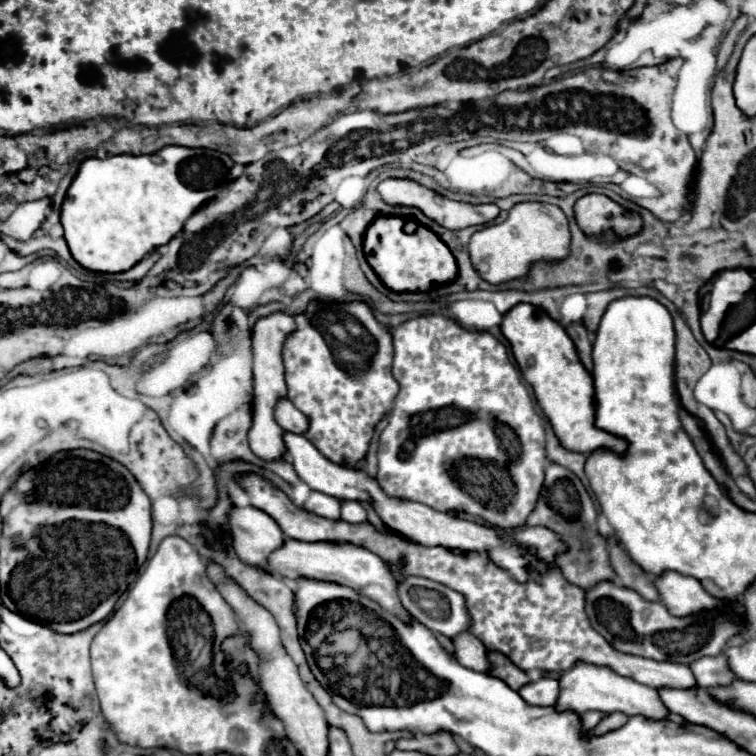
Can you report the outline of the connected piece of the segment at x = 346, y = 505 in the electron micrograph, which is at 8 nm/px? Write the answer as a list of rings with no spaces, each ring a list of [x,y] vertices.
[[[345,500],[341,504],[341,518],[349,524],[363,524],[367,520],[367,512],[357,502]]]

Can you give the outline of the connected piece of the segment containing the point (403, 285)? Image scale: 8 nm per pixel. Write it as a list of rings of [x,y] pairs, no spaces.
[[[379,214],[371,222],[363,236],[363,252],[381,282],[395,292],[427,292],[433,286],[451,282],[457,276],[455,256],[433,230],[419,224],[413,234],[407,234],[401,228],[401,218],[395,216]]]

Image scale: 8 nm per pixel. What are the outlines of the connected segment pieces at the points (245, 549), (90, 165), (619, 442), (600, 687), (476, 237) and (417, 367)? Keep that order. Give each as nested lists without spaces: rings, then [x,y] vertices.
[[[233,506],[227,514],[227,520],[235,552],[239,558],[243,558],[243,562],[251,566],[263,568],[267,550],[275,550],[275,546],[279,546],[279,542],[285,538],[277,522],[253,506]]]
[[[165,146],[155,154],[109,154],[105,158],[85,158],[67,190],[61,208],[61,226],[73,258],[93,272],[125,272],[157,246],[177,236],[185,220],[207,200],[215,198],[221,186],[229,184],[233,160],[215,150]]]
[[[519,304],[503,316],[501,330],[511,344],[513,356],[523,372],[523,378],[531,384],[537,404],[549,418],[549,424],[563,448],[581,454],[593,454],[601,448],[611,450],[615,454],[623,454],[627,450],[625,438],[613,436],[595,426],[593,378],[581,364],[575,344],[557,320],[553,320],[543,308]]]
[[[577,662],[573,668],[561,674],[561,696],[555,706],[571,706],[571,710],[587,712],[587,710],[601,710],[601,712],[623,712],[627,716],[645,716],[651,720],[665,720],[669,716],[669,710],[659,698],[659,692],[655,688],[649,688],[645,684],[635,682],[633,678],[625,678],[617,672],[613,672],[609,666],[595,666]]]
[[[519,202],[509,210],[507,220],[477,230],[469,240],[469,254],[475,270],[491,284],[523,278],[535,260],[565,258],[571,242],[567,216],[559,206],[545,202]]]
[[[425,314],[411,318],[403,324],[399,324],[393,332],[393,346],[395,346],[395,358],[393,358],[393,376],[401,384],[401,390],[395,398],[393,414],[389,414],[389,422],[379,434],[379,486],[383,492],[391,498],[403,498],[427,504],[433,510],[447,512],[447,510],[463,510],[471,516],[477,516],[485,520],[487,524],[499,526],[499,528],[517,528],[523,526],[527,516],[533,512],[541,488],[543,488],[543,468],[545,468],[545,426],[541,422],[541,416],[535,412],[533,400],[527,392],[527,388],[521,382],[519,370],[511,364],[507,356],[507,348],[491,334],[491,332],[477,332],[467,330],[459,326],[455,320],[443,316],[443,314]]]

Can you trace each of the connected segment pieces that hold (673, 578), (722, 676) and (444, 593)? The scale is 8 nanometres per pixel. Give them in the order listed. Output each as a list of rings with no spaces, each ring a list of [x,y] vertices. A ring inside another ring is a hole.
[[[667,570],[653,580],[661,602],[675,616],[695,614],[695,610],[703,610],[703,606],[715,606],[719,598],[713,598],[707,590],[703,590],[701,582],[689,576],[683,576],[675,570]]]
[[[723,654],[715,658],[699,658],[689,664],[695,680],[699,686],[719,686],[719,682],[731,682],[735,678],[727,666],[723,666]]]
[[[407,576],[403,580],[397,580],[397,594],[399,594],[399,600],[405,606],[405,610],[409,610],[409,614],[413,618],[423,622],[433,632],[453,638],[461,632],[467,632],[471,626],[471,614],[467,610],[465,596],[445,584],[439,584],[429,578],[421,578],[421,576]]]

